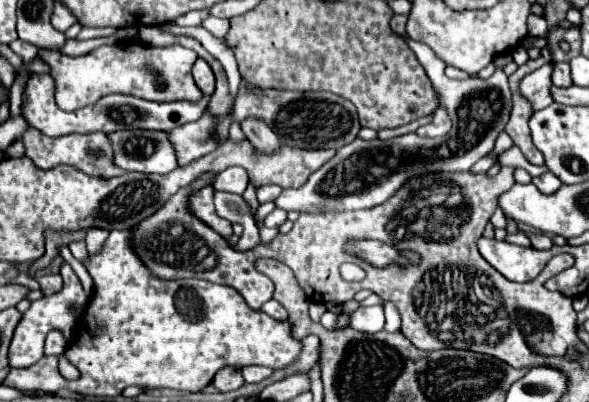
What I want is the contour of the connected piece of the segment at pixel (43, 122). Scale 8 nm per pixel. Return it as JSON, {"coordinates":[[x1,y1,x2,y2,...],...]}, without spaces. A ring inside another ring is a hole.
{"coordinates":[[32,73,28,83,26,83,26,101,22,103,22,117,38,129,40,133,48,137,60,137,60,135,70,135,70,133,114,133,120,129,158,129,158,131,172,131,174,127,180,127,182,123,196,121,202,111,208,105,208,97,204,97,198,103,188,103,188,101,174,101,174,103,154,103,146,99,138,99,132,95,106,95,102,97,94,107,84,107,74,113,66,113,58,109,54,103,54,81,52,77]]}

